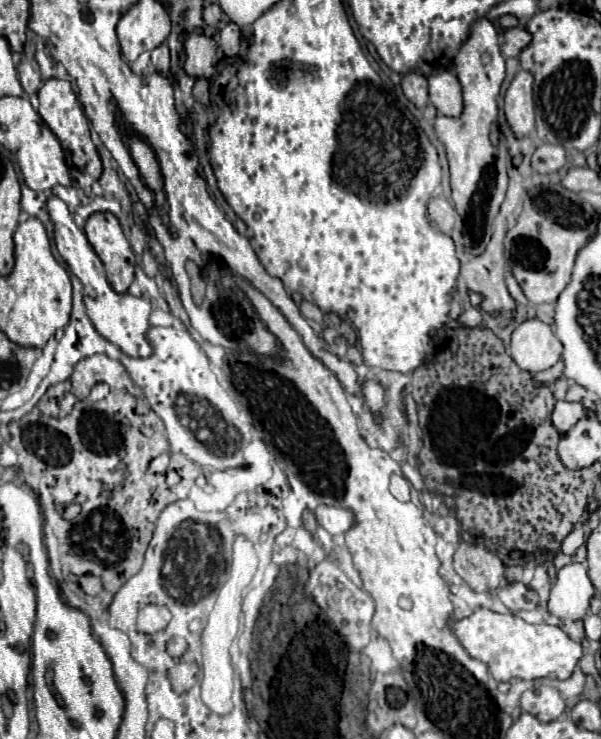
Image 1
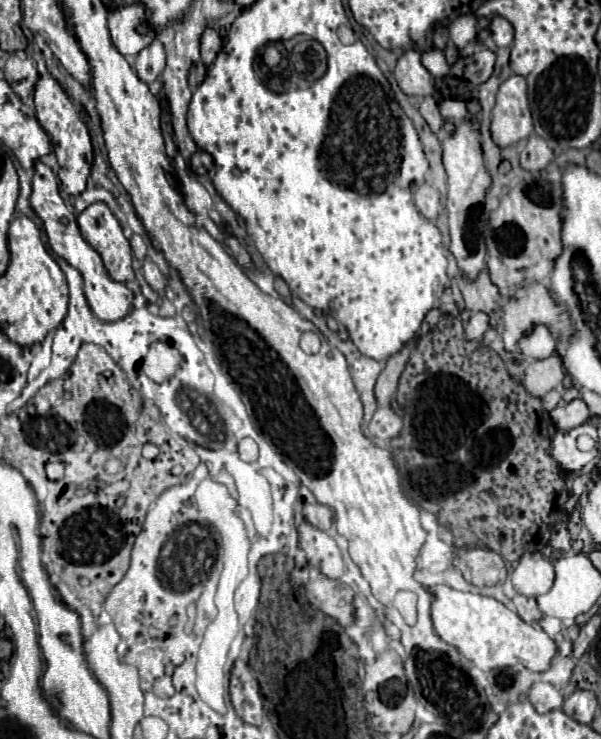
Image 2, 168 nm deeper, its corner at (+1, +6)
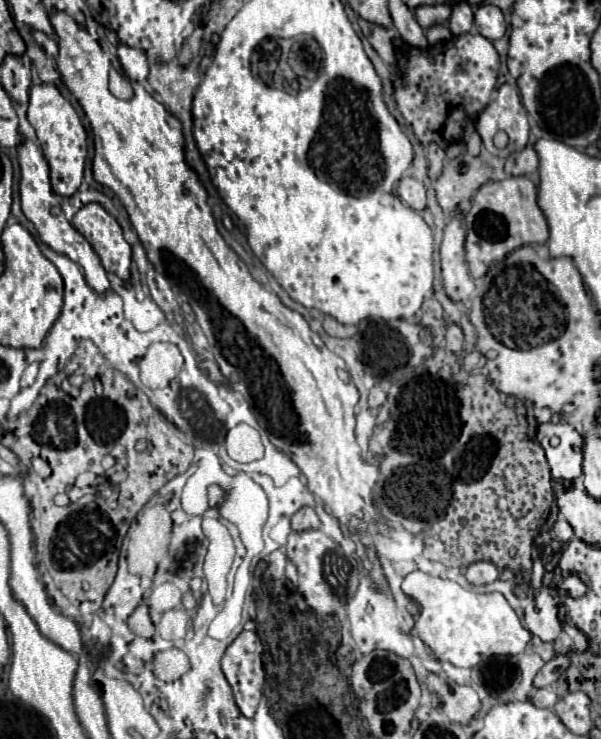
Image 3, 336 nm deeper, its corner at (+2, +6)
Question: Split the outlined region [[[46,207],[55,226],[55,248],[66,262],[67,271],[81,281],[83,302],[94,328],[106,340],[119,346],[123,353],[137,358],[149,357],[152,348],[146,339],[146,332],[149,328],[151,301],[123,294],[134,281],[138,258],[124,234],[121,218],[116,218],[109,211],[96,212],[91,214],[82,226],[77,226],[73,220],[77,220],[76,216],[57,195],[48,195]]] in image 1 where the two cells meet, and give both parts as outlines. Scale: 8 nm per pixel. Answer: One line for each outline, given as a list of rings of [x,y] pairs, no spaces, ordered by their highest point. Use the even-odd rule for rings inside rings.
[[[49,194],[46,207],[52,224],[55,226],[55,231],[53,232],[55,248],[57,248],[57,252],[59,252],[64,262],[66,262],[67,271],[81,281],[83,286],[83,302],[94,328],[106,340],[110,340],[110,342],[119,346],[123,353],[137,358],[149,357],[152,348],[146,339],[146,332],[149,328],[151,301],[135,298],[131,294],[115,292],[107,280],[103,262],[101,262],[91,244],[89,244],[83,226],[75,224],[73,218],[76,220],[77,218],[68,210],[67,204],[61,198],[58,198],[57,195]]]
[[[109,211],[96,212],[82,226],[89,244],[103,262],[109,284],[119,294],[127,292],[134,281],[138,258],[124,234],[121,218]]]

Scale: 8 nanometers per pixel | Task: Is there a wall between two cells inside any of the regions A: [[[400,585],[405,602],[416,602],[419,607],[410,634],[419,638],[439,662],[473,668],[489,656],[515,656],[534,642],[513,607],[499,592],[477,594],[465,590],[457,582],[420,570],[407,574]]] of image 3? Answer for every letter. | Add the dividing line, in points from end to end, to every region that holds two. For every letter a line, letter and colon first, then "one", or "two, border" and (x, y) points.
A: one

